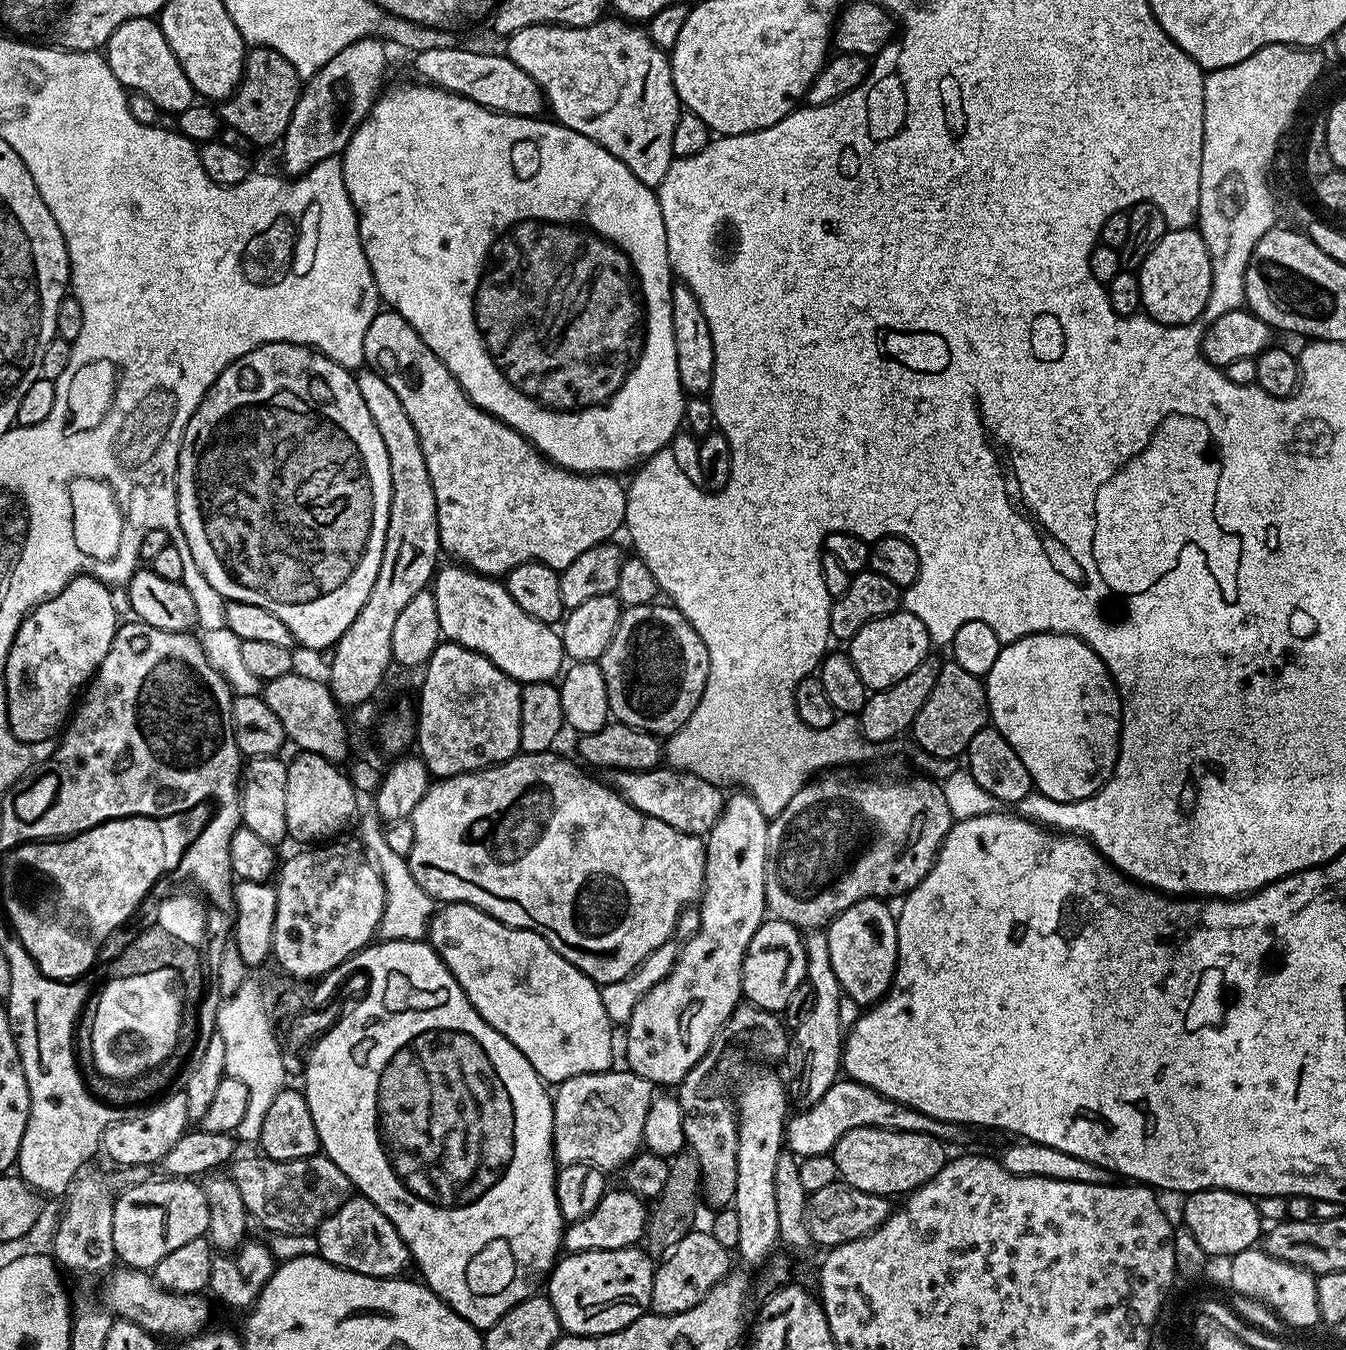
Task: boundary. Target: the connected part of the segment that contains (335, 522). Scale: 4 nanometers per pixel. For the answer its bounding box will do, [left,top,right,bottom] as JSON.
[176,344,391,649]

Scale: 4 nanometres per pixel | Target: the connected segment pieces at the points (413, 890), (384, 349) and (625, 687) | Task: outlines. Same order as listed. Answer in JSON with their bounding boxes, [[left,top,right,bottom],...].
[[358,814,434,940],[364,310,628,578],[598,602,710,738]]

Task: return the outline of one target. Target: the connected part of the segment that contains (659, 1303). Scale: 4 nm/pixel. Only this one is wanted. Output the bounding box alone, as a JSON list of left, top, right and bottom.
[651,1231,733,1316]

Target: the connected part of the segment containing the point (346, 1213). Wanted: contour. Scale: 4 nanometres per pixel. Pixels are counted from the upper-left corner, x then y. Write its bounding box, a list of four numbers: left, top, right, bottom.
[315,1194,412,1278]

